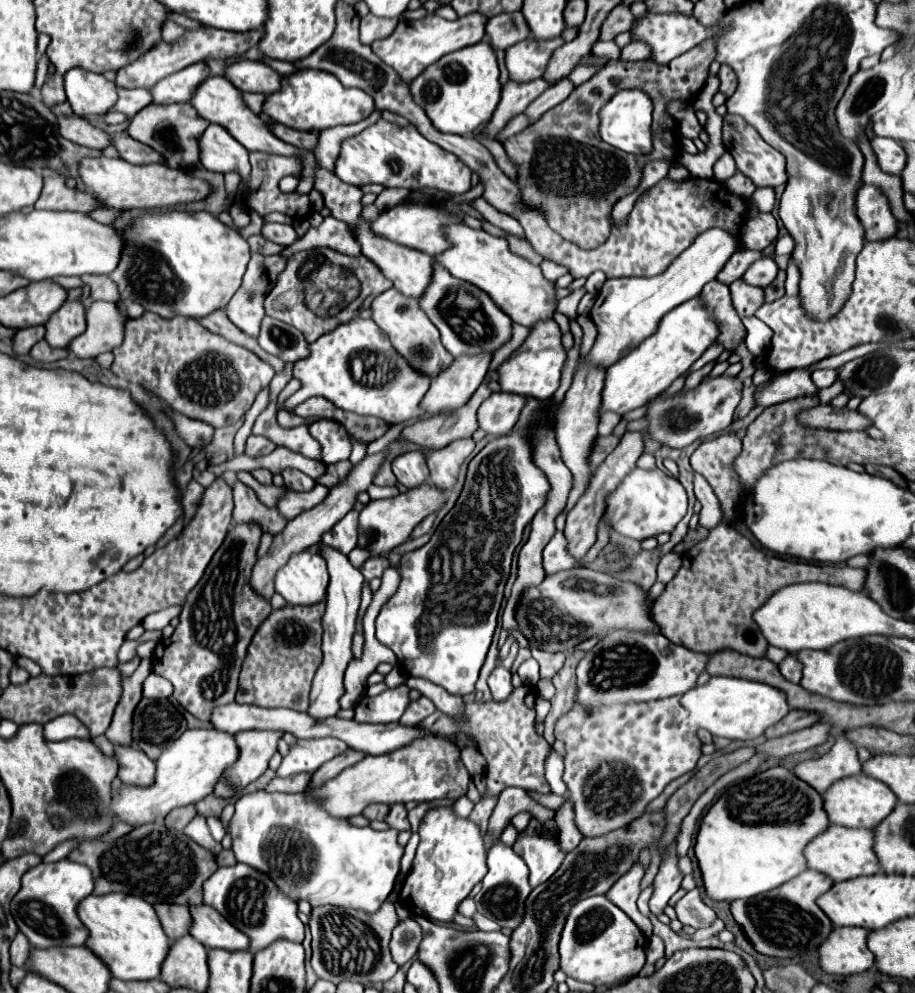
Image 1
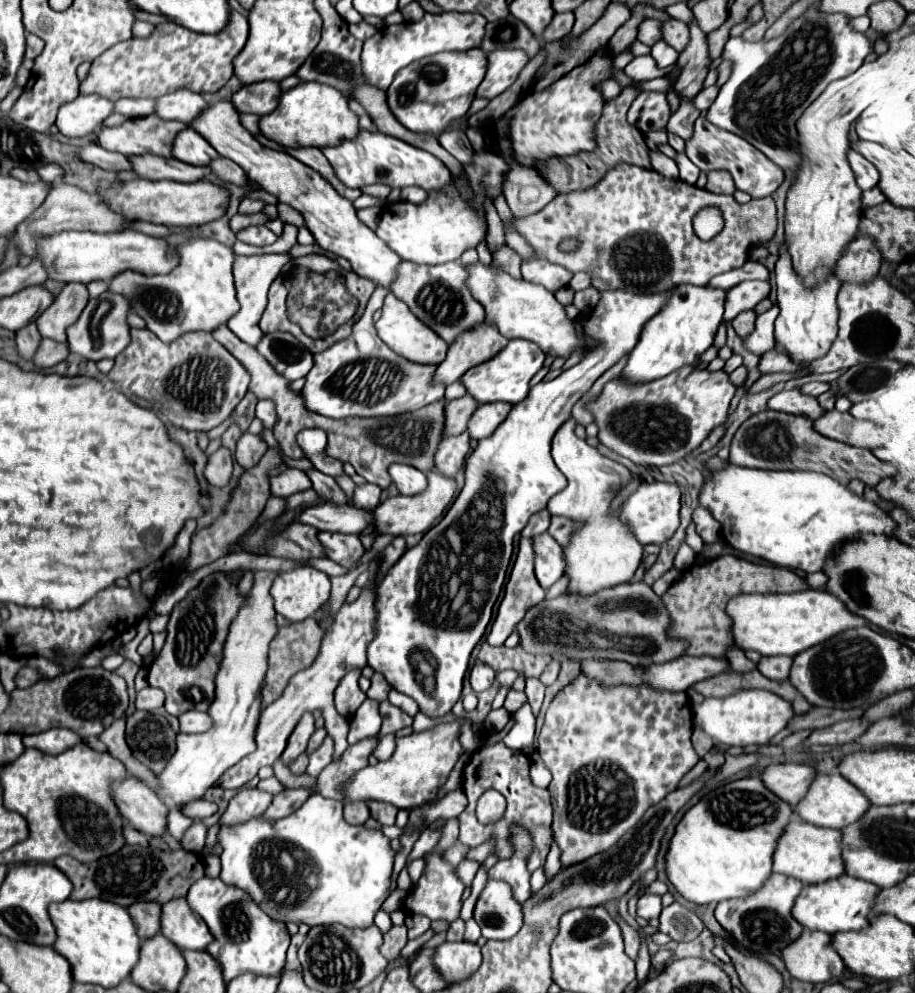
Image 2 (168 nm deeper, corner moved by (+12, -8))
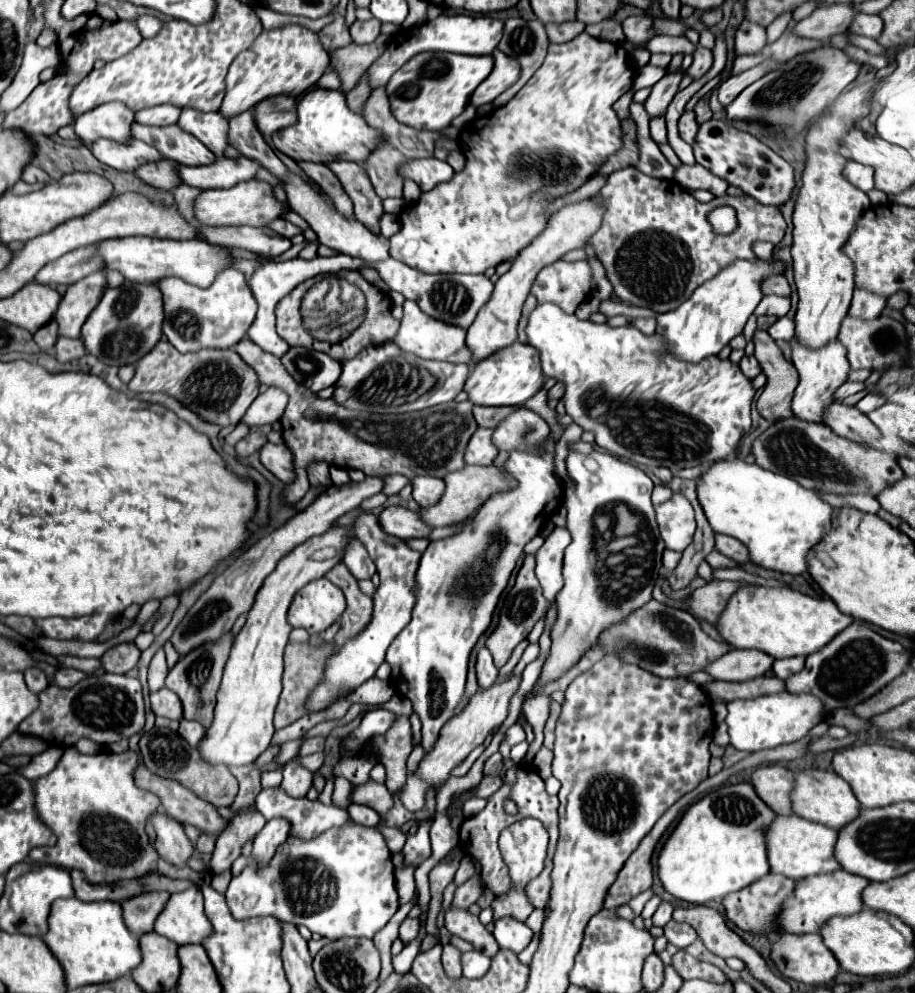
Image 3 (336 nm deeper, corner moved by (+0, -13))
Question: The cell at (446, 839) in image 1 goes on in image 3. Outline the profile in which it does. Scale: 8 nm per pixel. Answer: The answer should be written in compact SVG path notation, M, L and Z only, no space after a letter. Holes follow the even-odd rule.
M450 907L446 911L446 929L452 935L458 935L464 941L472 943L472 947L476 951L484 951L484 955L488 955L490 959L500 951L496 939L490 935L490 931L486 931L486 927L478 921L476 915L470 915L464 909Z

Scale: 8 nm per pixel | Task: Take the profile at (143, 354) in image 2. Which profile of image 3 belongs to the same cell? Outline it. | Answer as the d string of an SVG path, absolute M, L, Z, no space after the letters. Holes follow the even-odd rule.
M160 341L148 355L136 363L136 375L130 381L130 391L164 391L196 411L202 419L226 425L238 425L250 403L258 397L260 381L256 371L240 357L234 349L202 349L200 353L180 353L168 341Z

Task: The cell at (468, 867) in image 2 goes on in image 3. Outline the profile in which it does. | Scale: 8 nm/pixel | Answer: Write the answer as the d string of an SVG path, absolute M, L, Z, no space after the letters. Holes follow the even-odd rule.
M478 875L470 877L464 885L460 885L454 893L454 899L452 899L452 907L458 907L458 909L468 909L472 903L476 903L476 899L482 895L484 891L484 885L480 881Z

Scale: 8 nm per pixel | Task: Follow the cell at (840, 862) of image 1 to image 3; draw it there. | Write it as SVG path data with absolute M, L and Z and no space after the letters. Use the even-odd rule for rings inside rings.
M778 815L776 821L772 821L772 829L768 829L770 871L798 881L798 879L804 879L810 875L822 875L822 873L832 873L832 871L840 869L838 861L834 859L836 835L838 835L836 829L830 829L820 823L812 823L798 815L788 815L788 817Z

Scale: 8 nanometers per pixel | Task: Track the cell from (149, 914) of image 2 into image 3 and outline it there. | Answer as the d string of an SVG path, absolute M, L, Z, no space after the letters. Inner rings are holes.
M140 893L140 897L134 897L132 901L122 901L128 931L136 937L152 931L154 921L164 909L168 897L168 893Z

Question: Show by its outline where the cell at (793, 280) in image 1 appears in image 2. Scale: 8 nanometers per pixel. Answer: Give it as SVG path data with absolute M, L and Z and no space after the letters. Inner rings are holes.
M773 304L768 311L758 316L754 332L750 332L748 336L742 338L742 344L748 352L754 352L756 356L762 356L764 352L774 348L774 320L779 313L778 305Z

